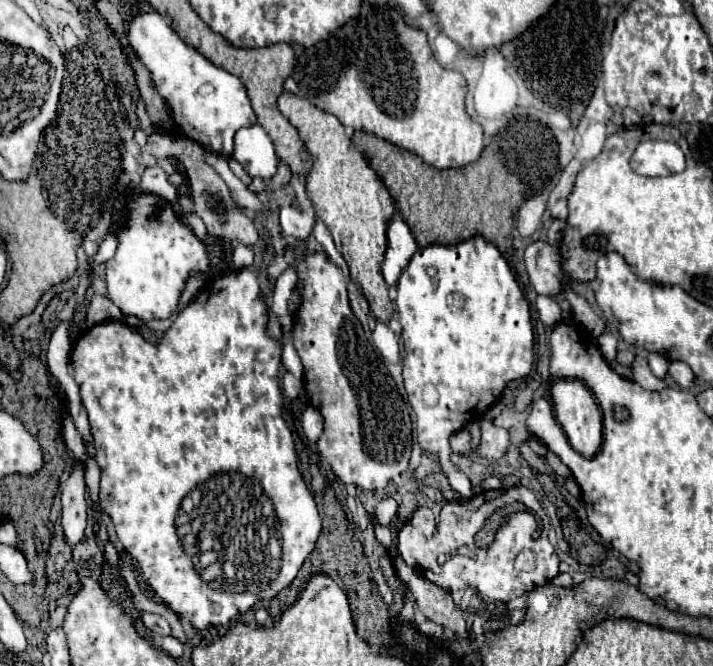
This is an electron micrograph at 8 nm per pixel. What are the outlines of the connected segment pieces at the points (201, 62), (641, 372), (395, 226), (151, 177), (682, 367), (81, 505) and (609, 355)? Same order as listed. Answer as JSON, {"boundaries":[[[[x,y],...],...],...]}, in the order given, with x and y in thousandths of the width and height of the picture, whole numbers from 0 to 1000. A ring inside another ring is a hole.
{"boundaries":[[[[223,20],[192,23],[181,41],[181,65],[212,107],[217,131],[240,161],[243,179],[254,197],[290,227],[324,236],[330,227],[330,200],[360,185],[338,119],[299,98],[271,68],[259,65]]],[[[893,536],[885,548],[888,554],[888,572],[896,575],[899,581],[905,581],[907,587],[930,587],[935,581],[933,569],[927,566],[919,566],[913,557],[910,557],[910,548],[907,548],[907,539],[905,536]]],[[[554,326],[543,341],[543,380],[537,392],[537,416],[543,428],[557,428],[562,407],[574,398],[574,389],[585,377],[585,362],[562,326]]],[[[223,248],[203,254],[198,266],[198,287],[206,293],[220,293],[237,305],[248,299],[248,281],[234,272],[234,260]]],[[[941,542],[938,545],[938,563],[944,566],[944,572],[955,581],[955,584],[966,584],[975,572],[975,563],[969,557],[969,551],[958,542]]],[[[105,695],[94,728],[88,734],[88,770],[86,770],[86,800],[97,818],[108,818],[122,791],[122,749],[119,749],[119,719],[114,695]]],[[[846,500],[840,509],[837,509],[837,518],[840,518],[840,527],[846,530],[846,536],[857,545],[863,542],[865,536],[865,506],[860,500]]]]}

